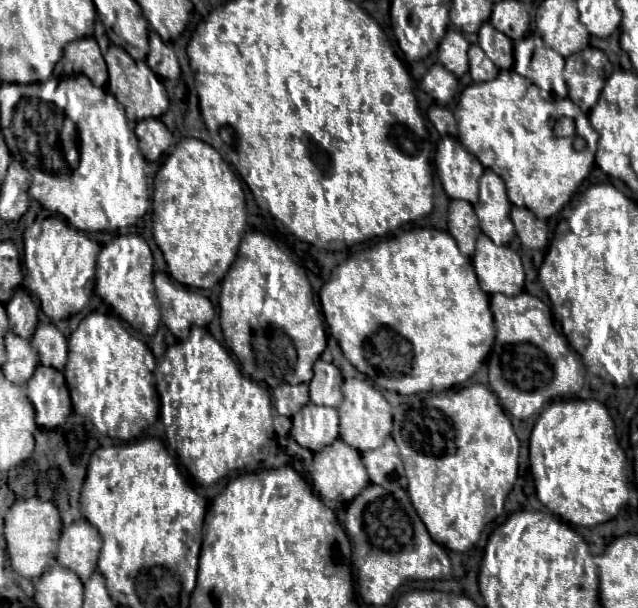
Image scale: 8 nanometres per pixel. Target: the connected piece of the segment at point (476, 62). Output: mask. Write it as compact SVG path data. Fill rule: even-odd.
M470 45L468 59L470 59L470 75L476 83L492 81L498 75L498 67L484 55L484 51L478 45Z

